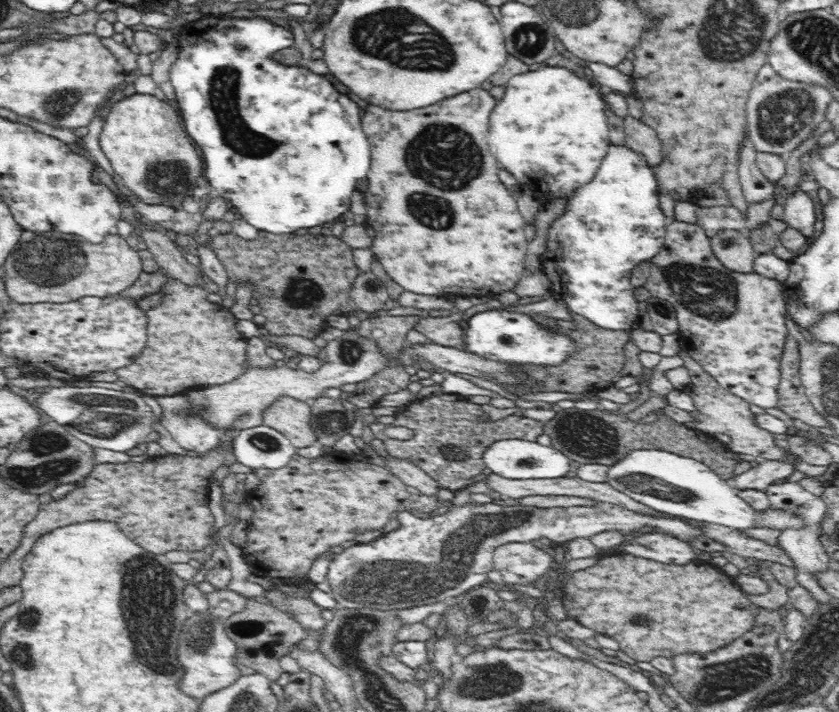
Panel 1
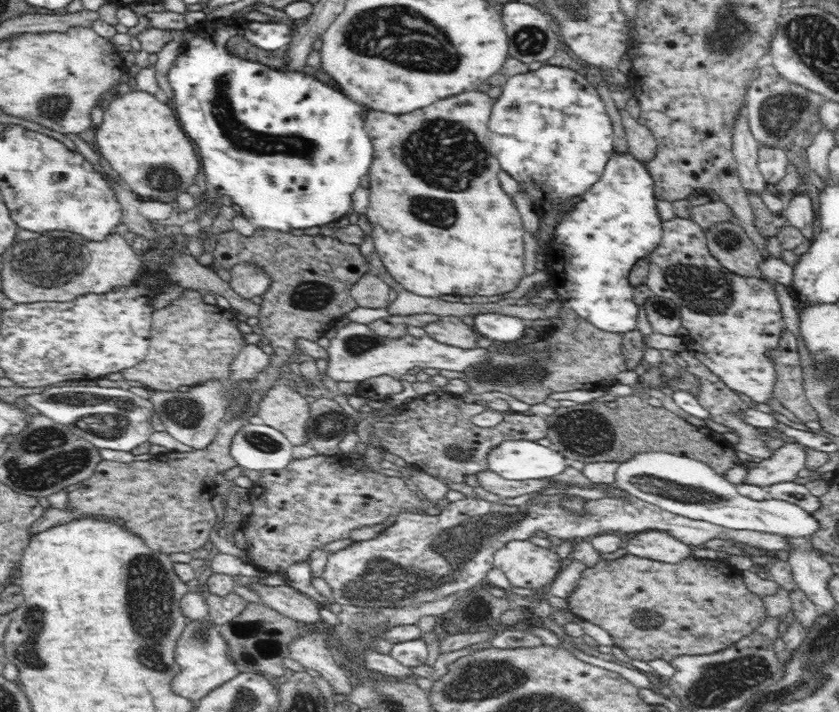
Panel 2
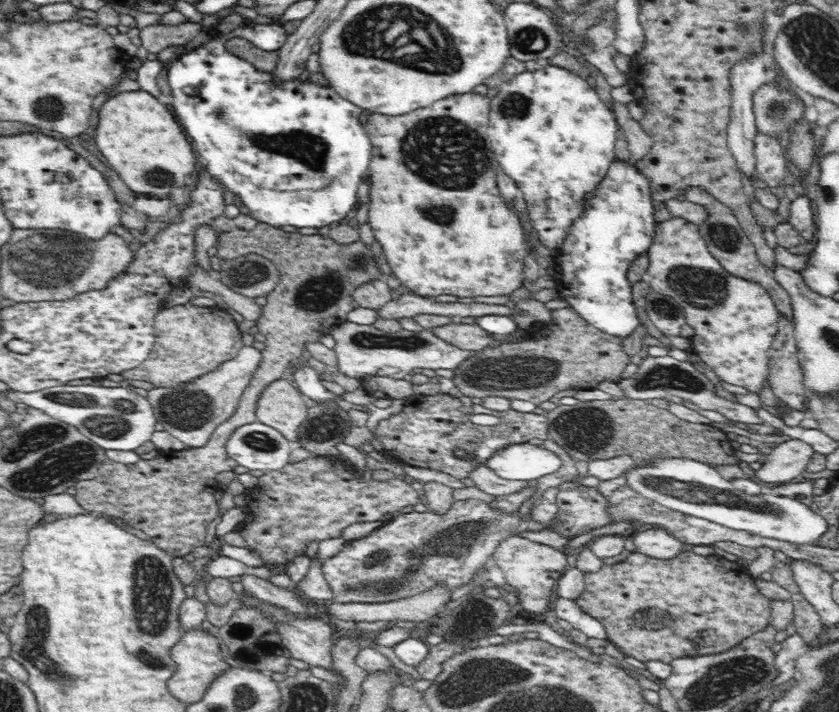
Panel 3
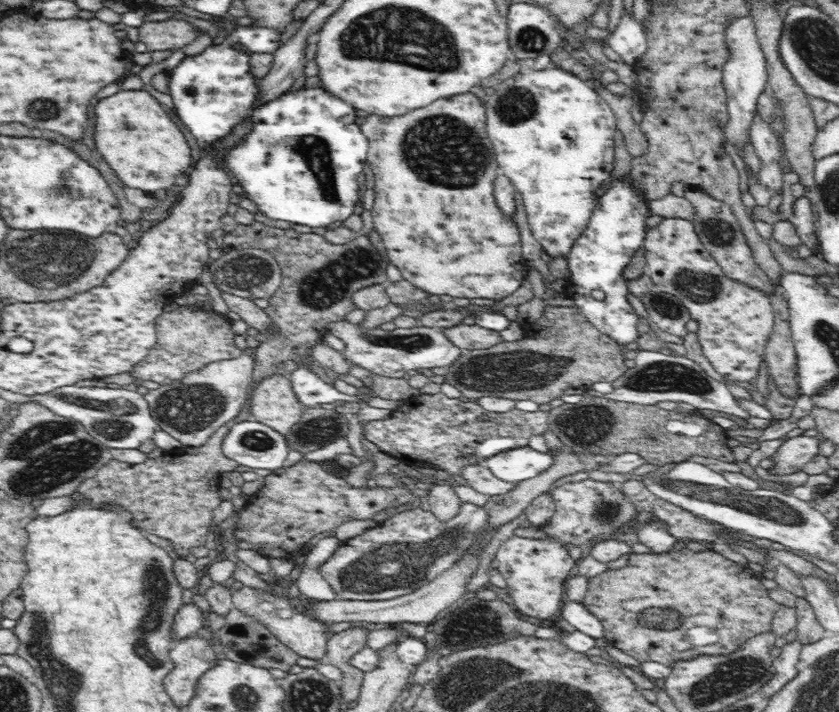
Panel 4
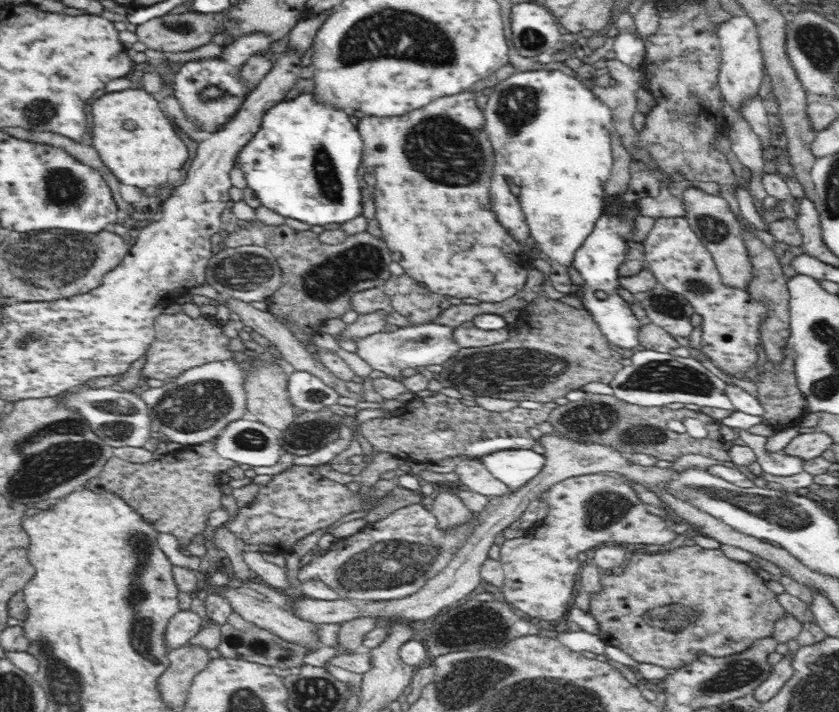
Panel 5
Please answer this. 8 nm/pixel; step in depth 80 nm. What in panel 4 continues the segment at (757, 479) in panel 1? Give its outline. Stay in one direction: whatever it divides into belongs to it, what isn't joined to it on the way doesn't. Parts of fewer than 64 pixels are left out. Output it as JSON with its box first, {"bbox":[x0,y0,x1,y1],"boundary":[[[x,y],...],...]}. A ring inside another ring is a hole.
{"bbox":[769,435,821,476],"boundary":[[[798,435],[784,441],[772,455],[775,466],[769,472],[782,476],[802,471],[806,462],[820,455],[820,440],[821,437]]]}

